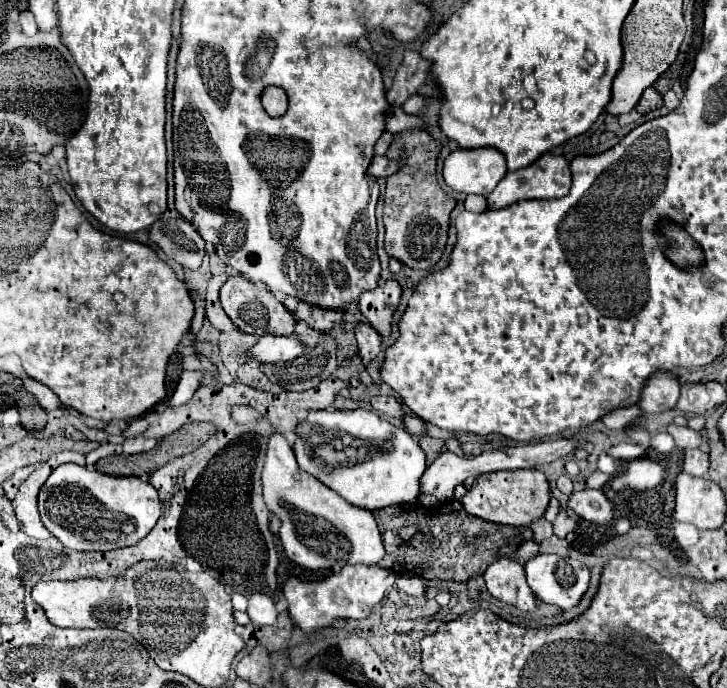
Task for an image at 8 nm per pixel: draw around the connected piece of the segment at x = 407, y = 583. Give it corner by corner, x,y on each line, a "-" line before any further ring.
400,574
396,580
396,586
410,596
424,596
426,594
426,586
424,586
422,578
414,576
414,574

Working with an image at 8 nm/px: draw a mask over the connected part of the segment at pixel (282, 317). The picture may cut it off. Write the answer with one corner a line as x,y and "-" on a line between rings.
230,276
220,288
220,302
228,318
244,334
250,334
256,338
266,336
266,334
272,334
272,336
292,336
294,334
294,326
296,326
294,314
288,308
284,308
284,304
264,284
250,282
242,276

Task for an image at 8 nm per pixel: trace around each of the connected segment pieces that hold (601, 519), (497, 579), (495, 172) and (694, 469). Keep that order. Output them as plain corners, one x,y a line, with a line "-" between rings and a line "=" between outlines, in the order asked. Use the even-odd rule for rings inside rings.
585,488
570,498
570,508
588,522
606,524
612,520
612,510
596,510
596,506
602,506
600,500
601,490
=
500,556
488,566
488,570
484,572
484,580
488,592
494,598
512,604
524,612
536,608
536,596
534,592
530,592
530,586
526,582
524,562
512,560
510,556
=
458,148
444,162
446,184
464,194
488,196
508,172
502,152
496,148
=
694,448
694,450
686,450
684,452
684,466
682,470
690,476
706,476
708,474
708,466
710,466
710,460
708,460
708,454

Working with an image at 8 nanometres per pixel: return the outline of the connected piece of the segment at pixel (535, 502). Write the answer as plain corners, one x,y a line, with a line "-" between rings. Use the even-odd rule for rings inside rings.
506,470
506,472
492,472
478,476
464,498
460,498
464,510
470,516
506,524
506,526
528,526
534,520
542,518
548,502
550,502
550,486
542,470

